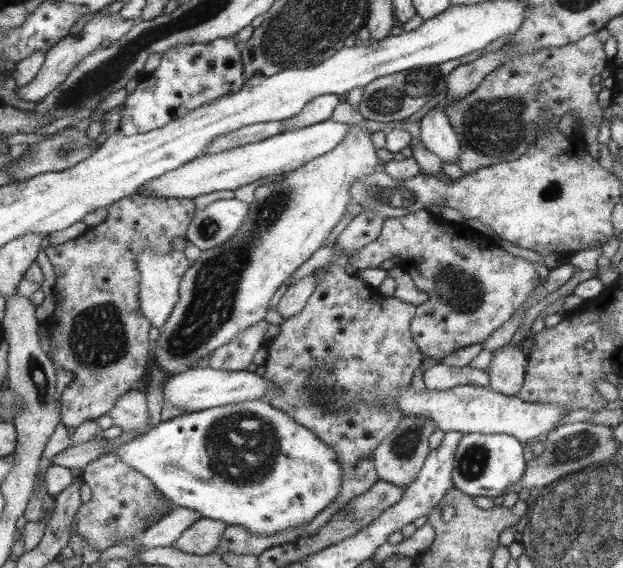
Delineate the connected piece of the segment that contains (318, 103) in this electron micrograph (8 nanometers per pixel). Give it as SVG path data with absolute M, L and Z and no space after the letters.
M337 95L315 97L298 116L292 116L287 120L283 120L283 131L292 131L293 129L300 129L330 120L338 103Z

